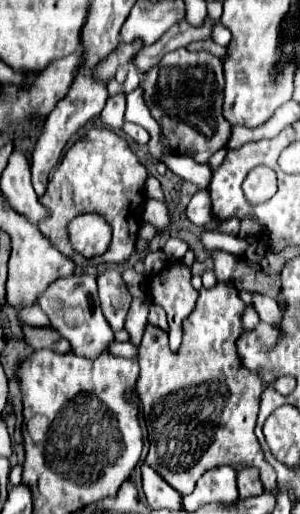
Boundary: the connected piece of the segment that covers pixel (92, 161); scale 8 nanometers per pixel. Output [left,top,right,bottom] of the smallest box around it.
[40,129,148,263]

